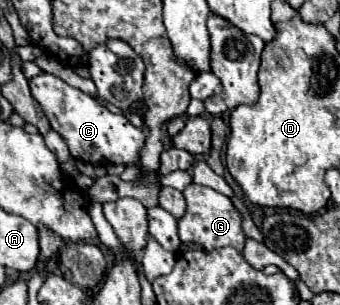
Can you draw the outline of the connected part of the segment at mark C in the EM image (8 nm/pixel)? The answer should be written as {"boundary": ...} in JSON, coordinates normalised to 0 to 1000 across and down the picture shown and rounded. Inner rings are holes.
{"boundary":[[[121,239],[85,266],[91,279],[91,311],[103,331],[121,344],[132,364],[150,416],[179,436],[191,456],[209,515],[226,528],[250,528],[268,541],[409,541],[409,508],[426,475],[432,443],[426,436],[391,436],[391,403],[379,384],[403,370],[426,331],[409,325],[385,338],[379,364],[362,370],[332,370],[315,351],[291,344],[285,325],[250,311],[244,298],[197,279],[185,259],[150,246],[150,239]]]}

